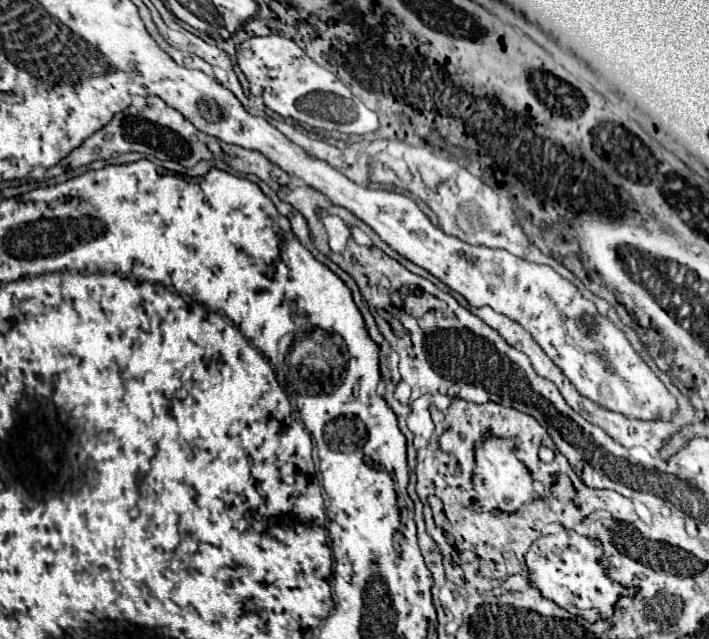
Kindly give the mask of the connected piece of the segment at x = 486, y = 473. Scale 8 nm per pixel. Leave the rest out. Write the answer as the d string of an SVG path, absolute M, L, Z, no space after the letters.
M484 438L474 448L476 468L474 468L474 496L470 500L476 508L492 508L494 512L506 512L516 514L522 506L530 504L532 500L540 500L540 494L534 492L532 476L526 468L526 464L516 456L516 448L512 440L506 438Z

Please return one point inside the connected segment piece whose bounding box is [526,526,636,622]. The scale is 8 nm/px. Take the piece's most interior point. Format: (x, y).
(564, 566)

